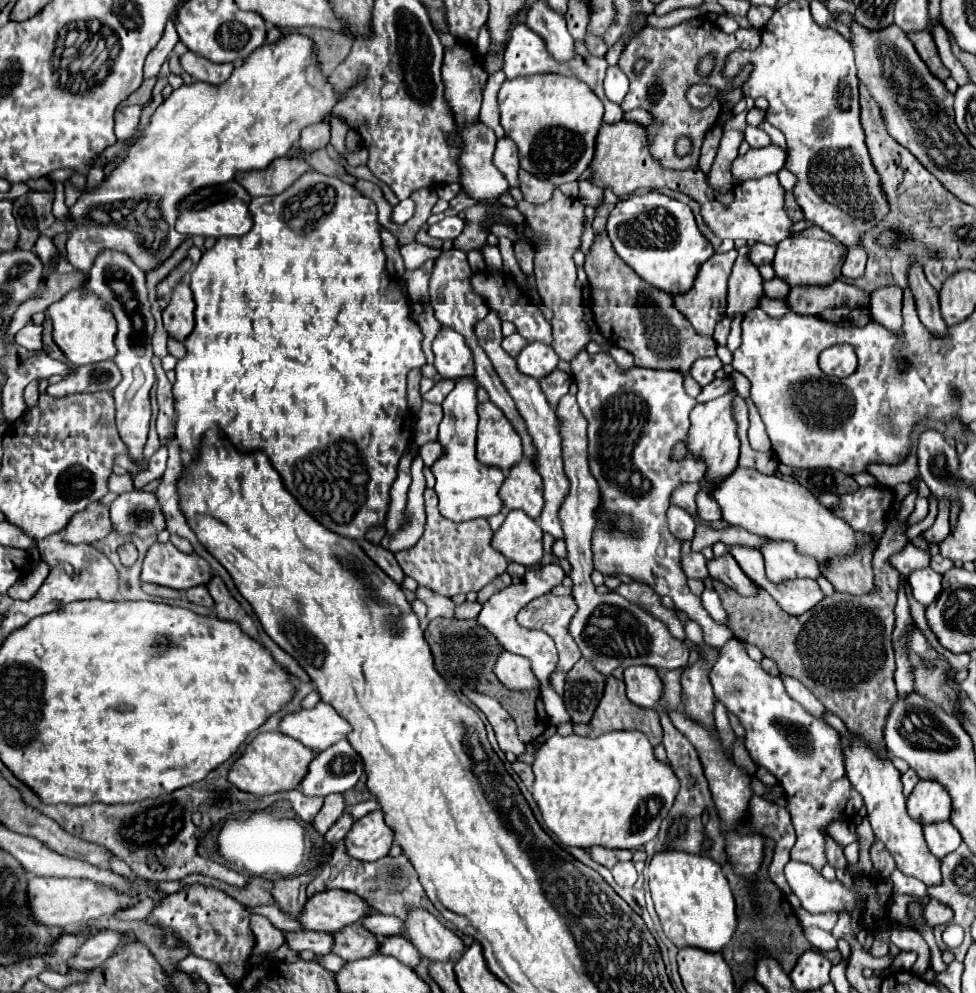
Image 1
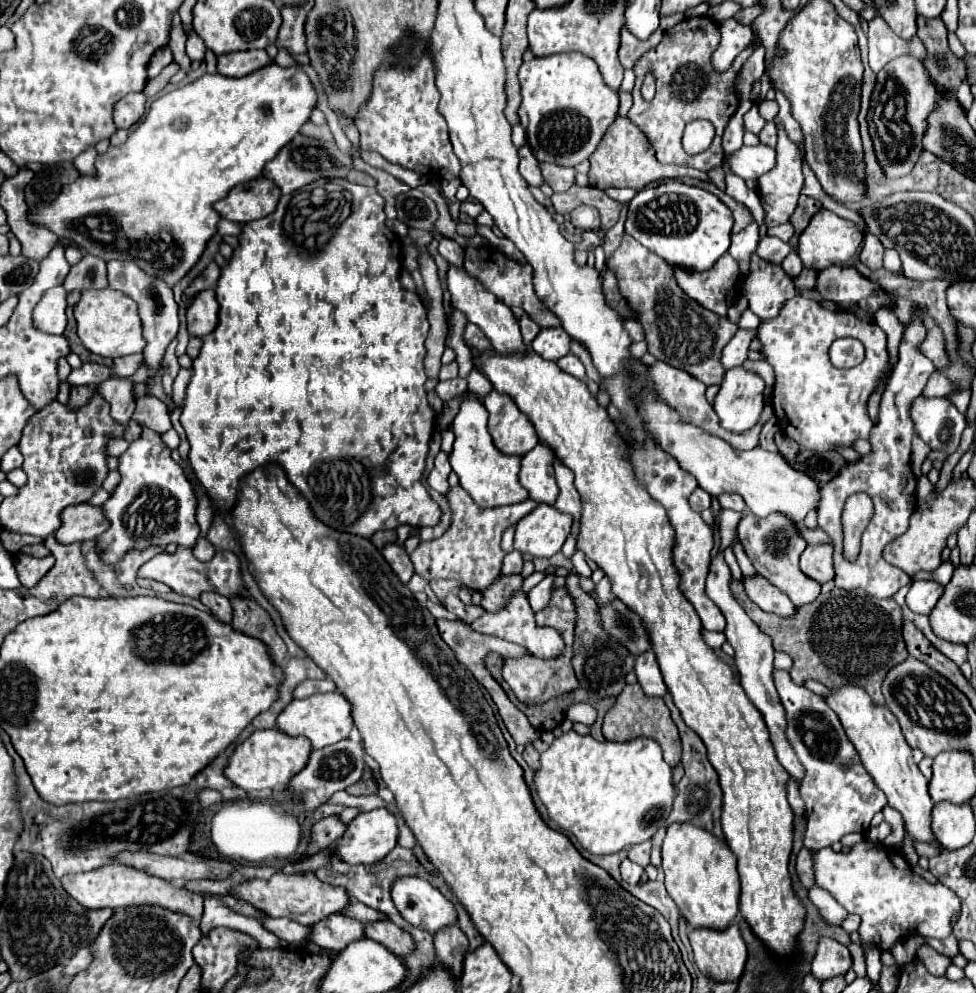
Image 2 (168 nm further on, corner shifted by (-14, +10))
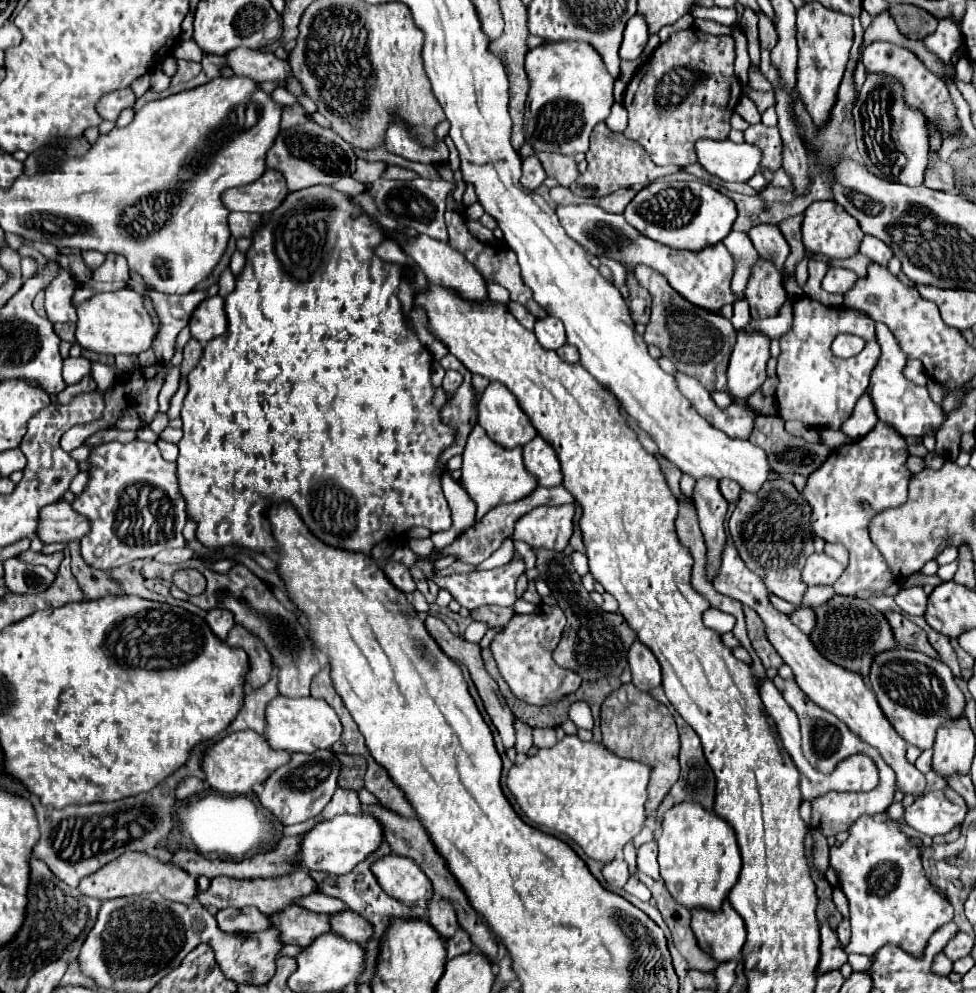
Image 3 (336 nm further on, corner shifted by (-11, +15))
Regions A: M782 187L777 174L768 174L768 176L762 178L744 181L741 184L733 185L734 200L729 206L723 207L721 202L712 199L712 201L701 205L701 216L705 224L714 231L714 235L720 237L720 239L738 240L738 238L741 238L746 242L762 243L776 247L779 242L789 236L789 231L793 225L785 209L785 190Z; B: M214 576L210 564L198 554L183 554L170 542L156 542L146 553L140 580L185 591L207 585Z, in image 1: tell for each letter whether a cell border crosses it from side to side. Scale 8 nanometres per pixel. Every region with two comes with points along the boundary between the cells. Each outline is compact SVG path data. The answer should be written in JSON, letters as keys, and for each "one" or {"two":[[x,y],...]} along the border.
{"A":"one","B":"one"}

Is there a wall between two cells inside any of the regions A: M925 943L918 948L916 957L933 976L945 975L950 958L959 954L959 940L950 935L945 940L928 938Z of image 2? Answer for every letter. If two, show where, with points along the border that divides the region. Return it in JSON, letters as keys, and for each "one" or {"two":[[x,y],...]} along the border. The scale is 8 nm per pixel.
{"A":{"two":[[925,944],[938,951],[950,957]]}}

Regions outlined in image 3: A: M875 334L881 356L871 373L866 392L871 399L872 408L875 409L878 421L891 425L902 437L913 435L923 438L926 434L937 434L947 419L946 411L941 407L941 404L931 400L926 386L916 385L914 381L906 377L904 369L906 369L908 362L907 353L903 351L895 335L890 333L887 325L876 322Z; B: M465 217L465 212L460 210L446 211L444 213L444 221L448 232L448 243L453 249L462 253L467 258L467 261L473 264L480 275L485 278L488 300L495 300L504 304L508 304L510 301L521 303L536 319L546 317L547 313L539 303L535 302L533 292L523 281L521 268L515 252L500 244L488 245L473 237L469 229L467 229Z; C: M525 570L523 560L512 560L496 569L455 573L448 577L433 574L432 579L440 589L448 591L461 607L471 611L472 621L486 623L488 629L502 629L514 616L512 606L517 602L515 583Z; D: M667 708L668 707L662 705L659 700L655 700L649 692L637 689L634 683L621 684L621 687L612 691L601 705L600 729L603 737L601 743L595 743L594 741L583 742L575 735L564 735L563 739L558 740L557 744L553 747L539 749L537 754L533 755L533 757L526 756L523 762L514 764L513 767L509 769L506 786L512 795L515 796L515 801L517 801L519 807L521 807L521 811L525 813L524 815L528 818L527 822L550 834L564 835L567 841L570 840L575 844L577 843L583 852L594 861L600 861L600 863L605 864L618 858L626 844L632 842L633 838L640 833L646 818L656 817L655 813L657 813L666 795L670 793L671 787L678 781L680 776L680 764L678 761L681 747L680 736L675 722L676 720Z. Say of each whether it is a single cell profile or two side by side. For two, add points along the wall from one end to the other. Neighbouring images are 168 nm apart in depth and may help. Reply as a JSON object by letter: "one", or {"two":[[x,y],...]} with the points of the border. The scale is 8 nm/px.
{"A":"one","B":{"two":[[486,282],[497,282],[508,293],[510,300]]},"C":{"two":[[511,607],[486,604],[471,612]]},"D":{"two":[[601,742],[619,757],[629,757],[650,768],[647,800],[644,806],[647,817]]}}

